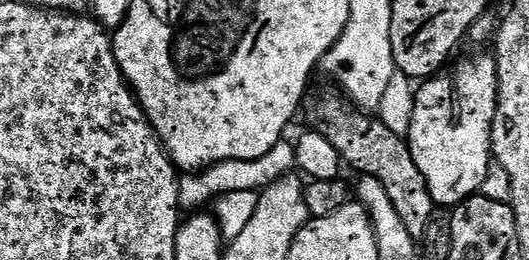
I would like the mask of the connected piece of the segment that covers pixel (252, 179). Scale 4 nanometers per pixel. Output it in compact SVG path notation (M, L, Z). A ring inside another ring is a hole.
M283 140L274 145L272 152L264 152L256 160L228 160L207 166L197 172L186 172L181 175L178 183L178 204L183 211L198 212L205 204L213 203L214 199L228 192L263 191L276 180L287 177L295 169L294 142Z

